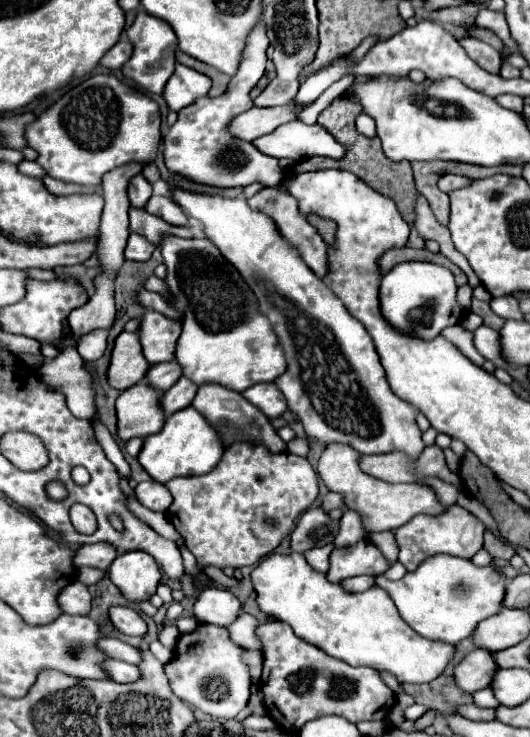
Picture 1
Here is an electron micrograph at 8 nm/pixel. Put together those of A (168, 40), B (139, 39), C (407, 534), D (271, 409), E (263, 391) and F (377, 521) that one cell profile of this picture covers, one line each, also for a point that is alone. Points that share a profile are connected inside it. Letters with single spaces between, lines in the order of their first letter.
A B
C
D E
F

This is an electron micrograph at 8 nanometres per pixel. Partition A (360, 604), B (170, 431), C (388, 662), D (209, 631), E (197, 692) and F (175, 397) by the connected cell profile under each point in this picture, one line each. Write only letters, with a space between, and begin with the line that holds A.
A C
B
D E
F

